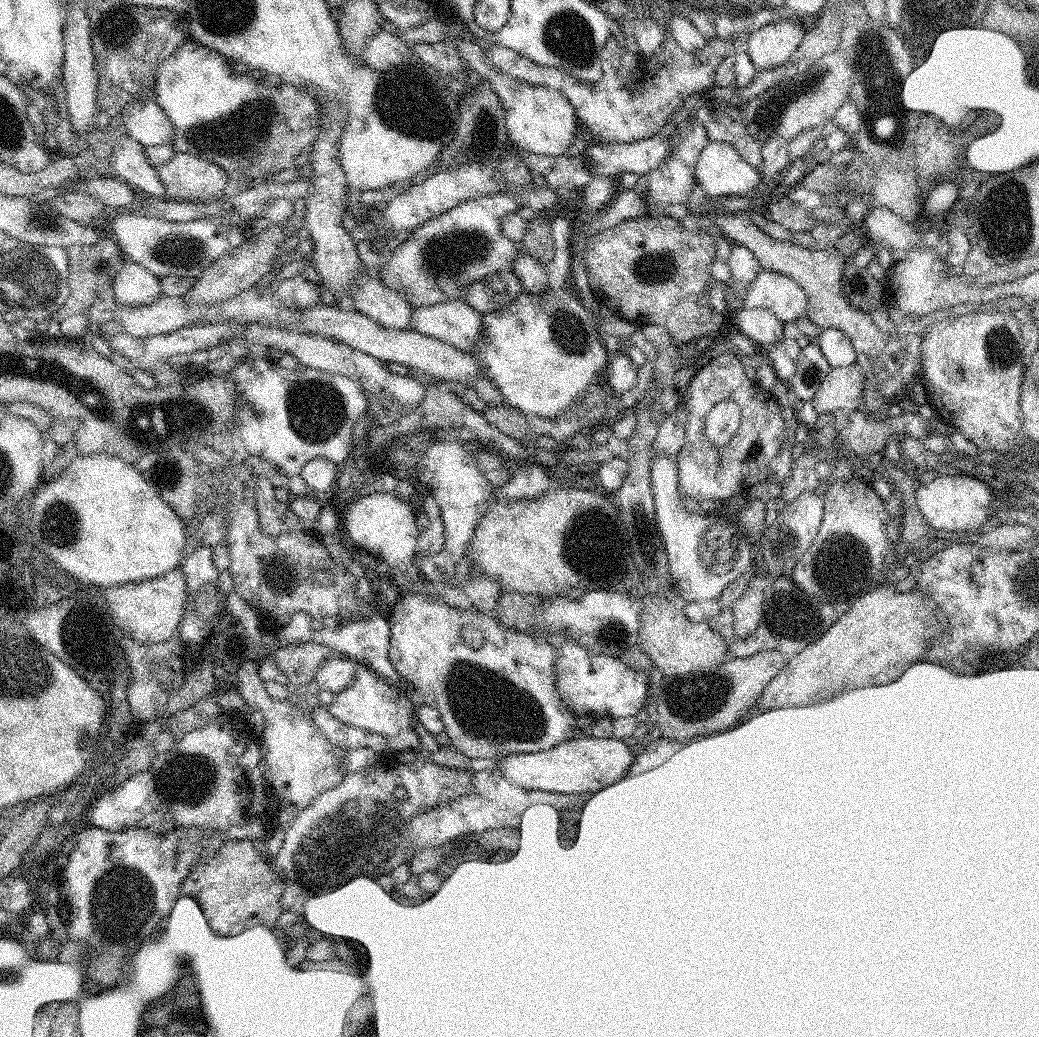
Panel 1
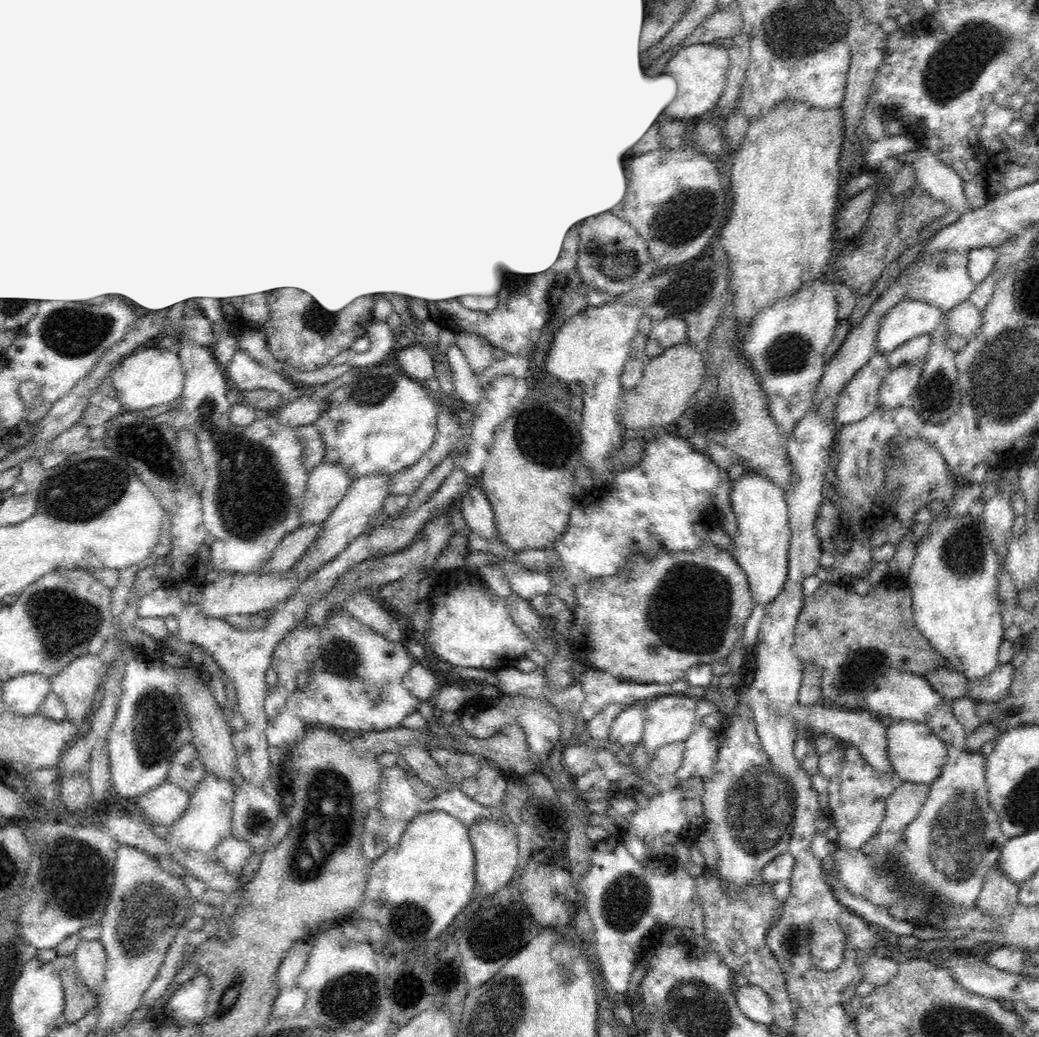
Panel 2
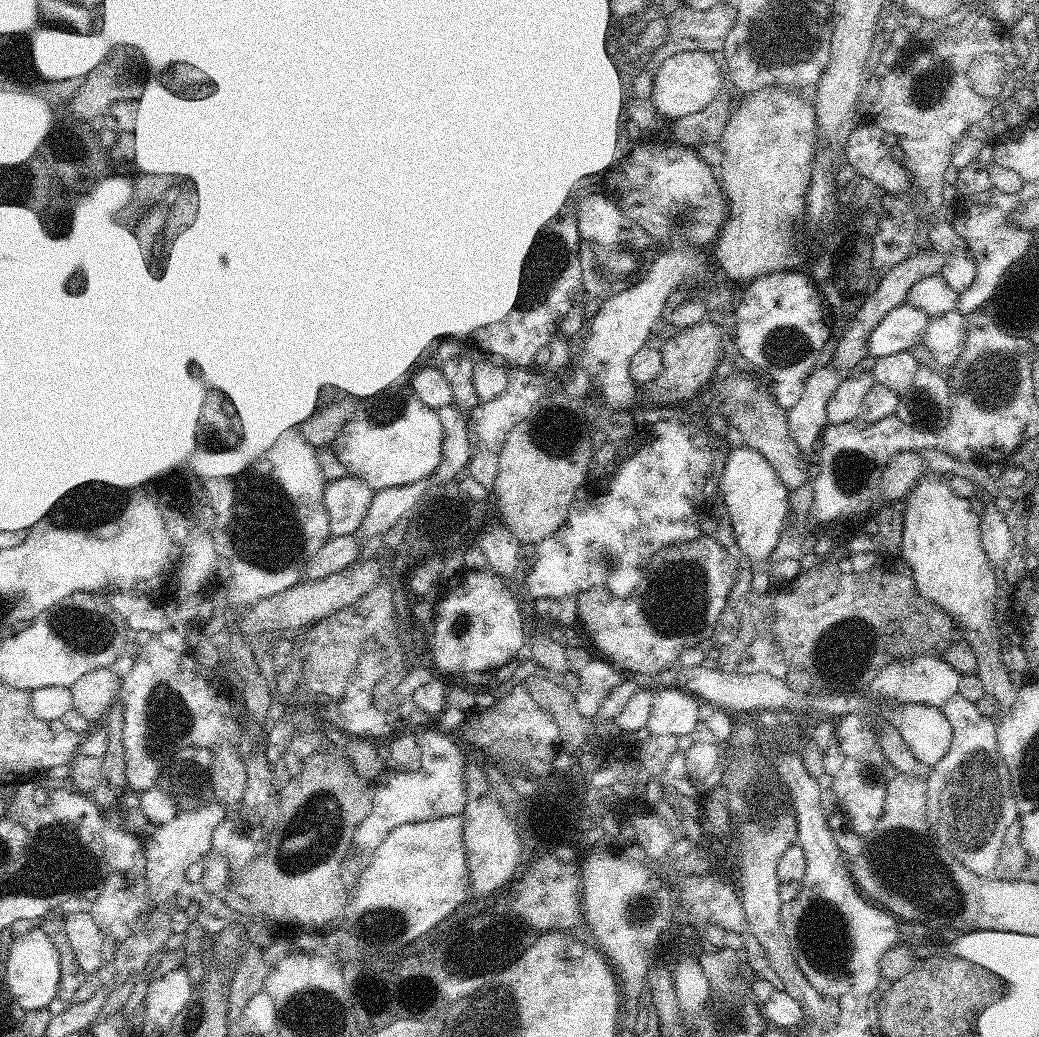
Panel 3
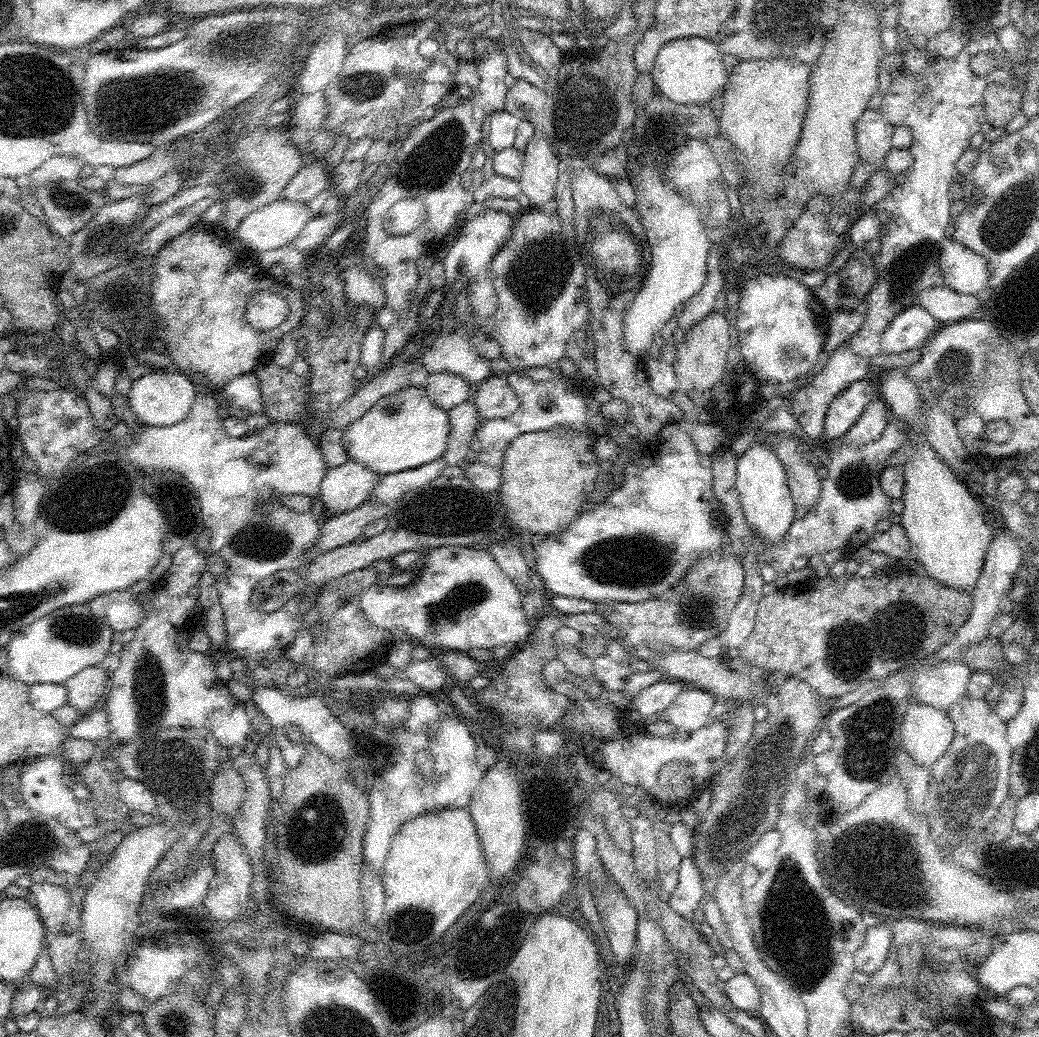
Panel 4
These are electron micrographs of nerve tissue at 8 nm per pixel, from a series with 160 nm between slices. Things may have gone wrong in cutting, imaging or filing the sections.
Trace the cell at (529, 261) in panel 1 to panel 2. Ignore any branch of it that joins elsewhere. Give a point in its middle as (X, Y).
(300, 412)

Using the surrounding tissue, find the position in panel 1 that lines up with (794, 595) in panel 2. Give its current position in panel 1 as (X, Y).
(551, 797)

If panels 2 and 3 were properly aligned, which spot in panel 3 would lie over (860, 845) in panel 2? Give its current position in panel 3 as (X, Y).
(871, 832)

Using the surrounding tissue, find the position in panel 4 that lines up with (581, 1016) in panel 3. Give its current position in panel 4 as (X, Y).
(565, 1004)

